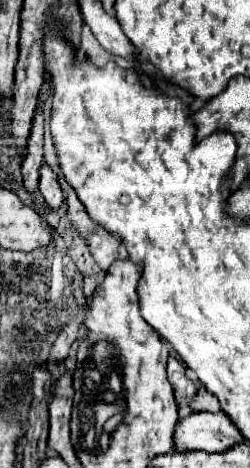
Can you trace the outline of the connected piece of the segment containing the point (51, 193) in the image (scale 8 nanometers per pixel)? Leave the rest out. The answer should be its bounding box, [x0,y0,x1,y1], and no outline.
[40,166,64,210]

